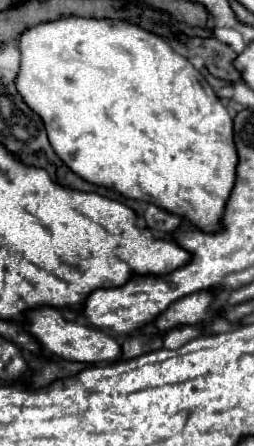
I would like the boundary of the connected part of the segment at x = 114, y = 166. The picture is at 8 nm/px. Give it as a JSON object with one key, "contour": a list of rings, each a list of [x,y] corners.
{"contour":[[[66,17],[66,19],[56,19],[50,23],[40,23],[28,31],[22,33],[18,39],[18,49],[22,53],[20,61],[20,73],[16,79],[18,93],[22,99],[28,103],[30,109],[38,111],[42,115],[42,121],[46,123],[46,133],[52,137],[52,147],[56,155],[82,179],[94,185],[102,185],[108,189],[116,189],[124,197],[132,197],[136,201],[146,201],[152,203],[160,209],[166,209],[168,213],[174,213],[182,219],[186,219],[190,225],[198,227],[200,231],[214,233],[222,229],[222,211],[226,207],[226,201],[230,199],[230,191],[234,189],[234,179],[236,179],[236,167],[238,167],[238,151],[234,145],[234,125],[232,117],[228,115],[226,103],[214,93],[214,89],[208,85],[208,81],[202,77],[200,71],[192,67],[192,63],[176,53],[168,41],[162,37],[132,25],[128,21],[118,21],[118,19],[84,19],[84,17]]]}

